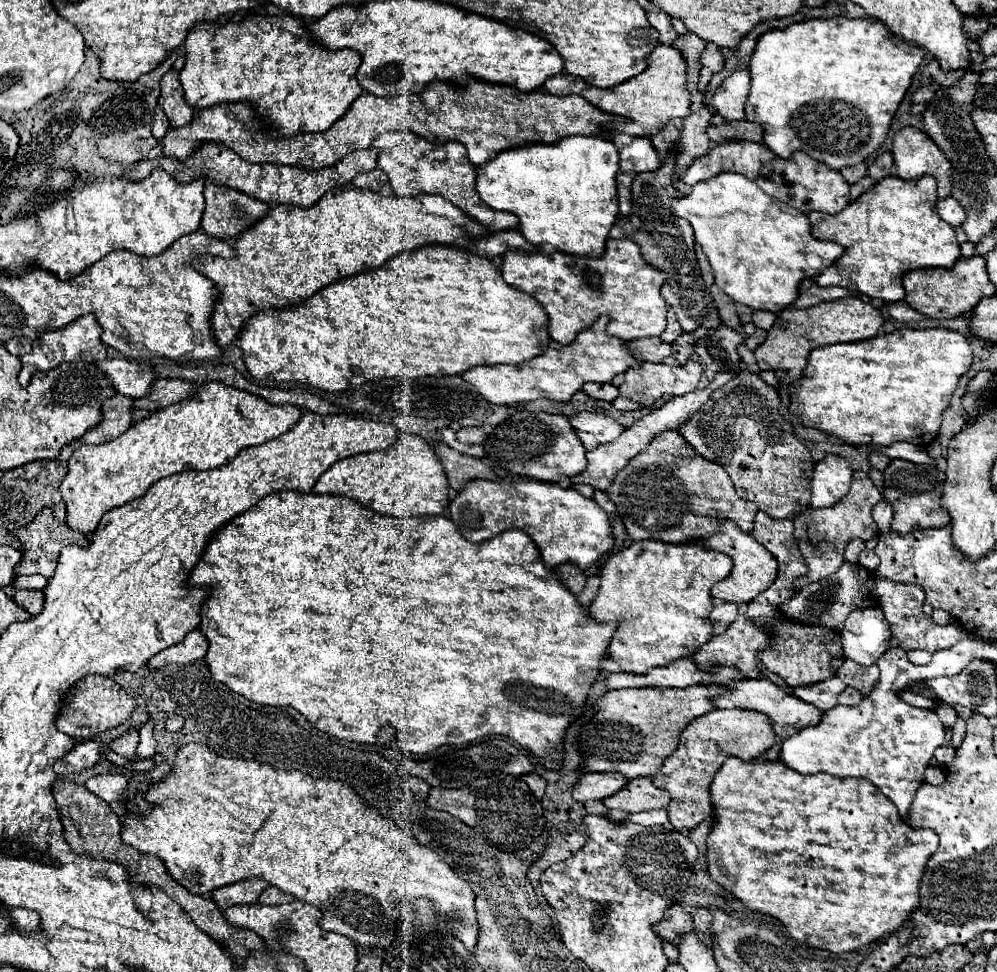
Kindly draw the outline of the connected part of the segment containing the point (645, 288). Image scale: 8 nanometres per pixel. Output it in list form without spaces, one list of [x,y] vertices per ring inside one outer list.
[[[609,239],[599,259],[559,251],[545,255],[509,249],[503,255],[501,271],[509,285],[529,293],[543,305],[549,317],[549,335],[557,343],[567,345],[575,339],[579,329],[591,327],[599,315],[609,317],[607,335],[625,343],[643,337],[659,337],[665,331],[667,305],[659,293],[665,275],[641,259],[637,243],[631,239]]]

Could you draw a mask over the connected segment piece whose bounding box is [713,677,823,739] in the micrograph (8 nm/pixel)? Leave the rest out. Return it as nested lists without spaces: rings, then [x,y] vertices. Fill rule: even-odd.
[[[761,677],[761,679],[733,679],[725,685],[719,685],[719,683],[715,683],[715,685],[723,689],[723,693],[713,699],[715,709],[741,707],[741,709],[751,709],[751,711],[763,711],[765,715],[769,715],[775,733],[783,739],[795,735],[797,731],[801,731],[813,723],[819,723],[819,719],[823,715],[815,705],[805,703],[799,697],[785,693],[781,687],[777,687],[773,681],[769,681],[765,677]]]

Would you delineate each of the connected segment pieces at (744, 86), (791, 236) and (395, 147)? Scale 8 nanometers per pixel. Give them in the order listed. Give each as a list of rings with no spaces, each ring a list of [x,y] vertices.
[[[747,69],[739,73],[731,73],[727,79],[723,79],[723,83],[719,85],[719,89],[711,99],[715,111],[729,121],[743,119],[745,117],[743,105],[749,93],[749,85],[751,85],[751,77]]]
[[[727,171],[727,173],[715,175],[713,179],[699,181],[697,185],[693,185],[693,189],[691,189],[689,195],[673,199],[671,205],[673,205],[675,215],[679,215],[679,217],[683,217],[683,219],[687,219],[687,221],[691,223],[691,227],[693,227],[693,231],[695,231],[695,241],[701,245],[701,249],[705,251],[705,255],[707,255],[707,259],[709,259],[709,263],[711,263],[711,267],[713,267],[715,283],[717,283],[733,301],[743,303],[743,305],[747,305],[747,307],[751,307],[751,309],[767,309],[767,311],[779,313],[781,307],[791,305],[793,299],[797,297],[797,287],[799,287],[799,281],[801,281],[801,279],[819,275],[821,271],[825,271],[827,267],[831,267],[831,265],[841,257],[841,253],[843,253],[843,247],[841,247],[839,243],[835,243],[835,241],[819,241],[819,239],[815,239],[815,237],[811,235],[809,219],[807,219],[805,213],[801,213],[801,211],[797,211],[797,209],[793,209],[793,207],[789,207],[789,205],[785,207],[785,205],[777,203],[775,199],[769,199],[769,195],[765,195],[765,193],[755,185],[755,181],[747,179],[745,175],[737,175],[737,173],[729,173],[729,171]]]
[[[393,131],[393,133],[379,135],[373,141],[373,145],[381,151],[377,165],[389,175],[391,187],[397,195],[401,195],[401,197],[413,197],[419,193],[441,195],[491,231],[515,229],[519,225],[517,215],[493,211],[491,207],[483,205],[483,201],[475,189],[475,179],[477,179],[475,167],[467,161],[463,143],[459,143],[459,141],[431,143],[431,141],[415,135],[413,131]]]

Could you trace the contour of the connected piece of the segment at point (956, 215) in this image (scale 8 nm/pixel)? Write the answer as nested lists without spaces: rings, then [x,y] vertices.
[[[945,197],[937,201],[937,213],[941,215],[941,219],[953,227],[959,227],[965,221],[965,211],[963,207],[953,199],[953,197]]]

